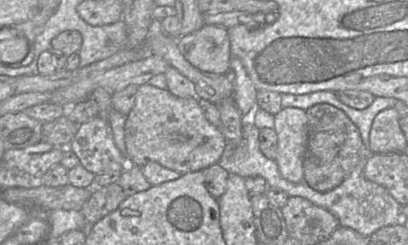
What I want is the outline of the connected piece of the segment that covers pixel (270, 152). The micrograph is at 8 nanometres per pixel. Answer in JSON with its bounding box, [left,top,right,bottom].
[258,108,308,182]

